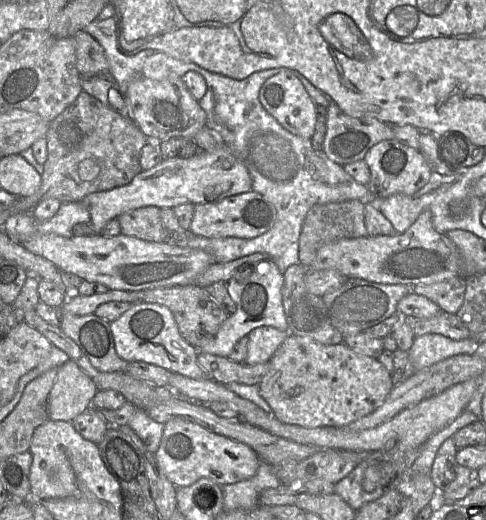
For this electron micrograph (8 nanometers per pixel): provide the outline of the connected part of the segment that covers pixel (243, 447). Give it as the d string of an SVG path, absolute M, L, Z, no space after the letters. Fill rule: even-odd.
M181 419L164 424L155 456L160 469L177 488L190 486L200 478L208 478L220 486L234 484L253 477L261 464L259 456L248 445Z

